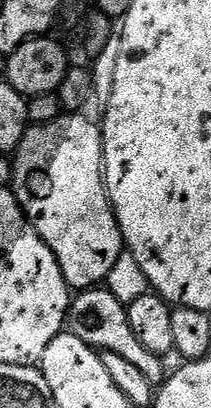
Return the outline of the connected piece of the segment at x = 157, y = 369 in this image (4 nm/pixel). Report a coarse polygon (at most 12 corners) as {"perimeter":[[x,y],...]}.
{"perimeter":[[100,286],[71,301],[67,324],[100,353],[121,354],[151,384],[164,357],[129,330],[126,307]]}

